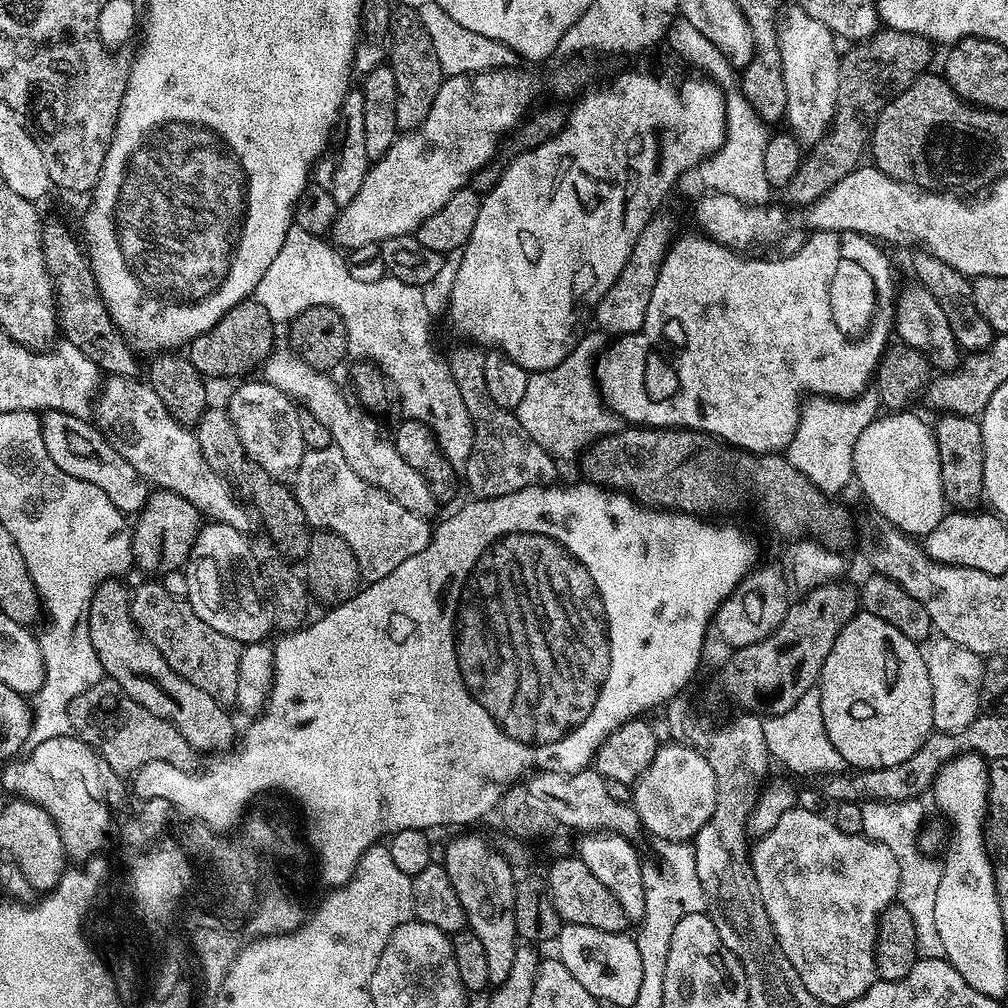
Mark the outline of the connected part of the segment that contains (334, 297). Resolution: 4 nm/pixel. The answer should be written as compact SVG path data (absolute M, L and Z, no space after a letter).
M294 222L286 232L282 249L259 280L254 299L257 304L265 307L267 314L276 324L291 322L302 310L312 305L330 306L338 310L343 325L346 326L349 355L356 360L369 361L382 369L394 382L399 392L401 413L407 419L430 426L445 456L448 452L456 452L456 456L464 456L464 452L472 449L473 424L464 428L464 416L469 414L469 411L462 401L457 383L454 382L447 363L442 358L440 360L432 348L430 312L423 292L425 291L419 285L402 282L401 279L389 276L379 279L378 282L356 281L351 276L347 259L329 241L310 234L308 230L303 230L302 226Z

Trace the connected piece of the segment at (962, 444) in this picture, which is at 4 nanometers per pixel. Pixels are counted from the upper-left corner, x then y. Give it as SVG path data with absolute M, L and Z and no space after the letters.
M944 414L934 424L940 455L940 481L945 505L962 512L975 512L985 503L983 486L983 430L981 421L970 416Z

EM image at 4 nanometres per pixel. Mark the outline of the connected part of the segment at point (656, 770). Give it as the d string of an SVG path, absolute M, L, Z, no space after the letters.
M675 742L659 747L656 757L631 789L630 803L635 808L643 831L653 832L660 842L688 842L706 826L716 805L716 779L710 762L694 749Z

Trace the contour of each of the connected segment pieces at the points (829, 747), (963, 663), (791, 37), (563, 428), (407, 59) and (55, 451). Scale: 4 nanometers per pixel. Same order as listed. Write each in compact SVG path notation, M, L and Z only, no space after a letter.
M819 687L806 690L790 710L780 716L769 716L764 720L766 744L773 761L781 760L789 773L797 772L804 776L807 772L833 771L832 764L841 763L838 750L834 750L834 742L826 734L826 722L822 722L822 698Z
M943 638L933 639L928 646L924 661L930 674L932 727L938 732L966 730L970 722L974 722L982 712L980 691L984 660L978 654L974 654L974 650L966 650L966 646L958 646L958 642L950 642Z
M795 6L784 16L784 22L780 26L780 69L786 86L786 124L789 124L791 131L797 140L804 146L815 146L821 139L828 135L828 130L832 126L832 119L836 114L836 103L838 102L838 86L840 85L840 58L841 49L836 49L838 45L837 37L833 36L831 30L822 26L818 18L810 18Z
M599 330L592 331L581 336L571 354L558 366L545 372L531 373L526 382L526 394L514 409L522 426L526 426L526 434L530 434L530 438L534 438L534 442L538 442L542 450L561 461L568 460L571 456L579 457L588 445L599 440L602 435L602 397L594 369L597 367L598 357L605 351L606 336Z
M400 9L392 11L390 35L388 39L388 67L395 78L398 87L398 98L395 99L395 124L401 133L411 132L421 126L430 112L434 98L441 88L444 75L438 63L438 54L434 51L434 44L426 28L422 26L420 13L417 9Z
M47 411L40 416L40 424L46 450L54 458L54 466L58 466L58 470L66 470L66 474L98 486L98 490L102 490L102 494L106 494L106 498L114 502L118 511L125 514L139 513L148 501L150 485L138 474L138 470L134 470L134 466L130 466L130 462L126 462L126 458L122 458L122 454L116 452L116 448L100 433L99 428L89 427L88 452L76 452L82 428L82 421L77 416Z

